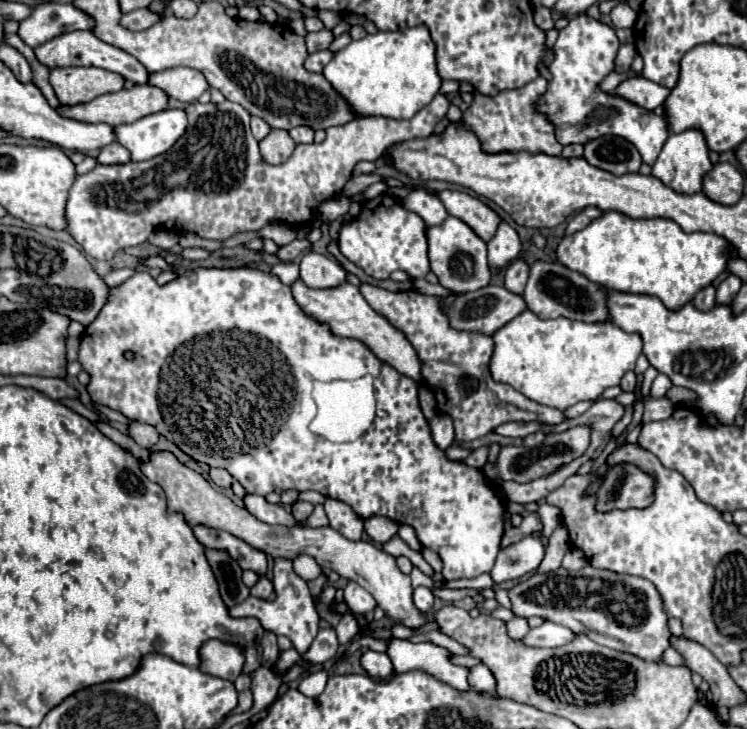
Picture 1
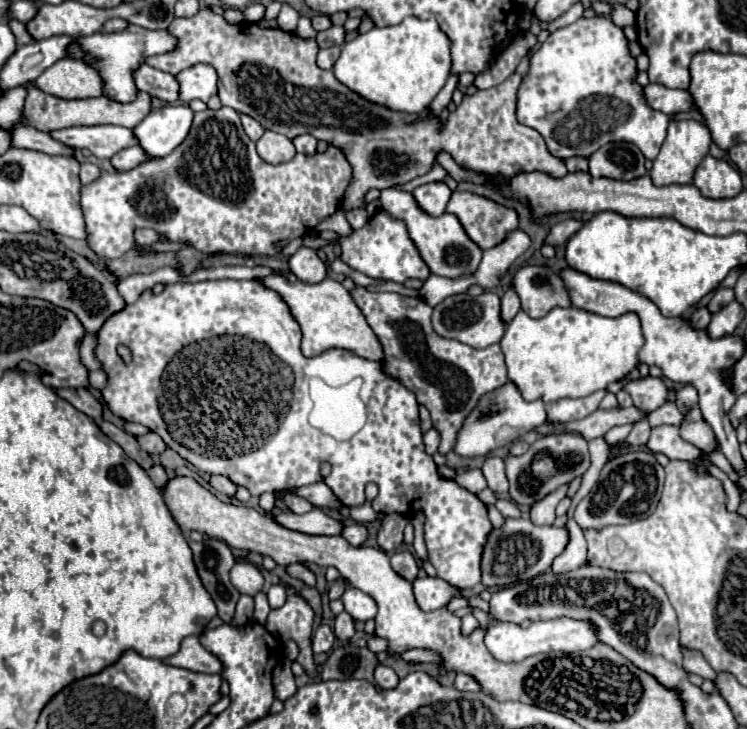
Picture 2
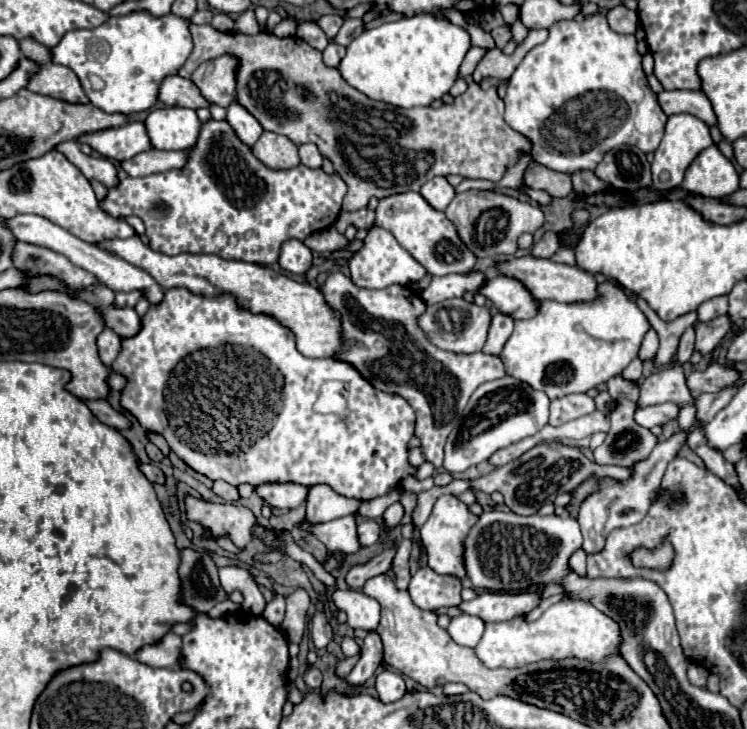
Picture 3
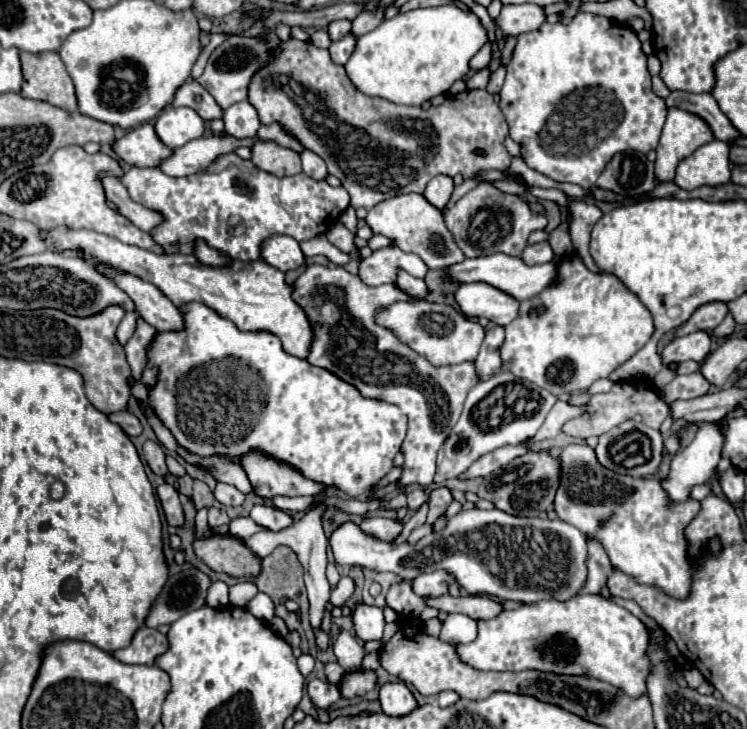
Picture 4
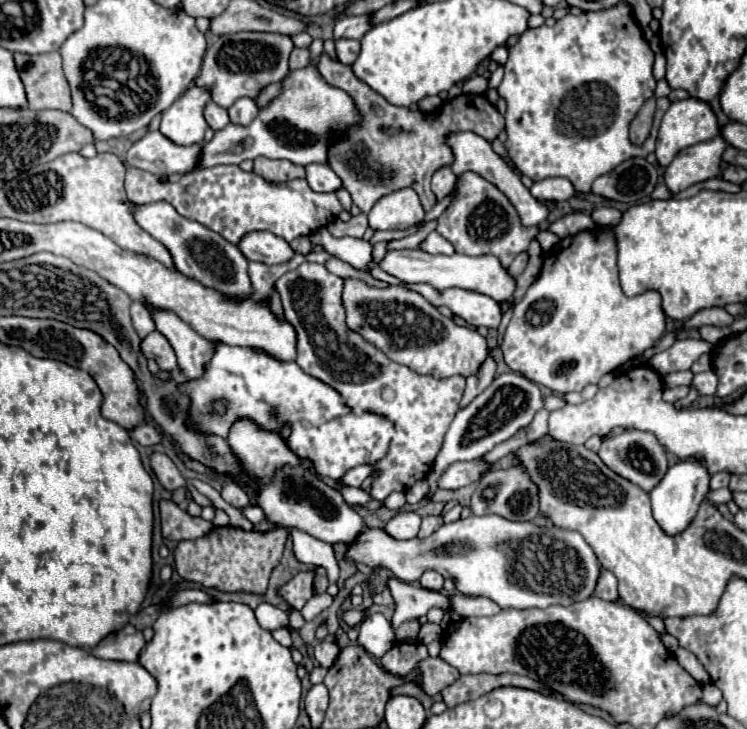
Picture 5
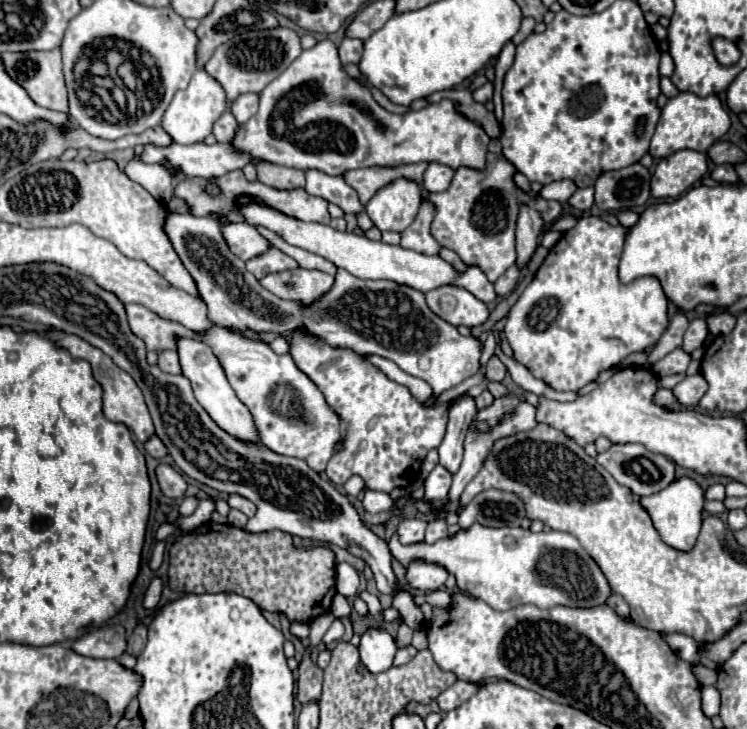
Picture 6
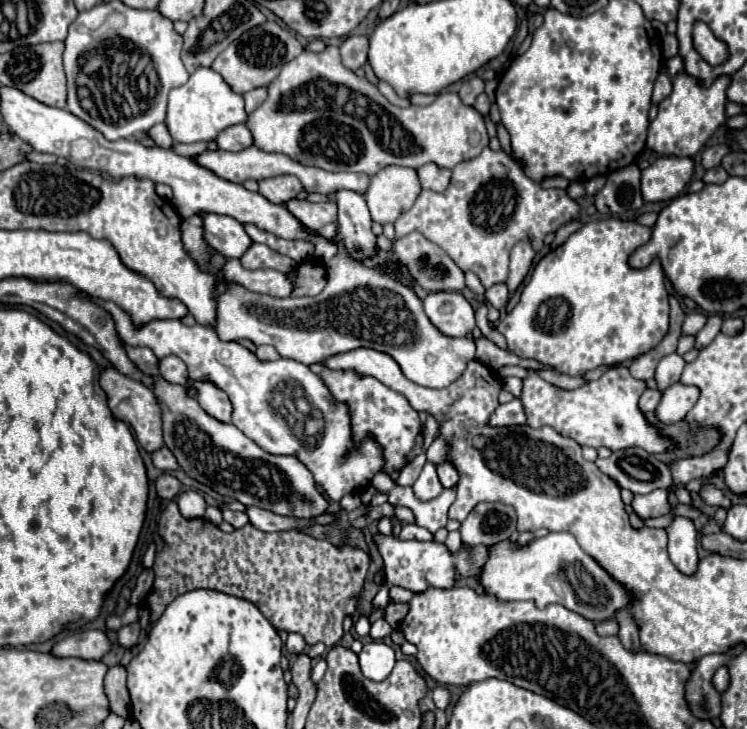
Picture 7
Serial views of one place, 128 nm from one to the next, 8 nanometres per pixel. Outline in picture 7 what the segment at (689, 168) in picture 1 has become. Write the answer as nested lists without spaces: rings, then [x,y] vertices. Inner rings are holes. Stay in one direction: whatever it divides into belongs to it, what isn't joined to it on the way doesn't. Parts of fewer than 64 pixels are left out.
[[[678,72],[676,76],[672,76],[672,94],[658,104],[658,116],[648,128],[646,146],[658,154],[670,156],[694,156],[696,152],[700,152],[706,140],[726,120],[724,104],[728,84],[730,76],[718,76],[710,86],[704,86],[698,78],[686,72]]]

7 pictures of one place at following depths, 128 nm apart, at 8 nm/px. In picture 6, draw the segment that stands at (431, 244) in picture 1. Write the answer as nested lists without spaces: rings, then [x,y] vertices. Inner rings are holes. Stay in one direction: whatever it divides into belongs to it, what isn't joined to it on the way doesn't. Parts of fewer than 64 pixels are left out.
[[[396,178],[368,200],[366,212],[380,230],[402,232],[412,224],[420,202],[420,184],[408,178]],[[442,248],[442,250],[440,250],[440,256],[442,256],[448,264],[452,264],[452,266],[456,268],[456,272],[464,272],[466,264],[460,260],[460,256],[458,256],[456,252],[452,252],[452,250],[448,250],[448,248]]]

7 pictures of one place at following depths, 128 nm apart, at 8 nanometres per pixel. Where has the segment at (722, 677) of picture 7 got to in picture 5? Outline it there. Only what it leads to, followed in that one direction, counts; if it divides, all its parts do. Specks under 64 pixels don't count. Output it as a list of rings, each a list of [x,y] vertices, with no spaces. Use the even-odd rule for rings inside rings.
[[[678,648],[678,650],[674,652],[674,656],[676,656],[676,660],[682,664],[682,668],[684,668],[694,680],[698,680],[700,684],[710,682],[710,676],[708,676],[706,668],[698,662],[698,658],[696,658],[692,652],[688,652],[686,648]]]

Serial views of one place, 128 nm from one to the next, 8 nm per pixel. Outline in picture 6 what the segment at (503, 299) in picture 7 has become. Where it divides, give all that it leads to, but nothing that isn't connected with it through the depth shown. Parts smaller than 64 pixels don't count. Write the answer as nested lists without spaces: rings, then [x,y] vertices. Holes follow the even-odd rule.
[[[514,264],[512,268],[508,268],[508,270],[494,282],[496,294],[498,294],[498,296],[506,296],[506,294],[510,294],[510,292],[514,290],[518,278],[520,278],[520,270],[518,270],[518,266]]]

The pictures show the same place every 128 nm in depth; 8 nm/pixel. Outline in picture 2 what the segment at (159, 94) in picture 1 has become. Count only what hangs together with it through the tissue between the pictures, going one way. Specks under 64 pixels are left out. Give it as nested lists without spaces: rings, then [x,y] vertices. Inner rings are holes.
[[[30,86],[24,100],[24,122],[40,132],[52,132],[70,126],[98,126],[98,124],[116,124],[116,126],[134,128],[148,112],[150,112],[150,96],[146,92],[140,92],[140,96],[130,104],[118,104],[114,100],[108,100],[106,96],[88,98],[88,100],[62,100]]]

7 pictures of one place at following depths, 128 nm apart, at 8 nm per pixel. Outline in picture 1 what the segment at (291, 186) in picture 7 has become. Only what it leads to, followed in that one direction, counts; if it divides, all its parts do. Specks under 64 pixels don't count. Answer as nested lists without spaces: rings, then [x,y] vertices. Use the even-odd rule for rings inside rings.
[[[272,130],[260,142],[260,154],[262,154],[262,158],[268,164],[282,164],[282,162],[286,162],[292,156],[294,148],[296,148],[296,144],[288,136],[286,130]]]

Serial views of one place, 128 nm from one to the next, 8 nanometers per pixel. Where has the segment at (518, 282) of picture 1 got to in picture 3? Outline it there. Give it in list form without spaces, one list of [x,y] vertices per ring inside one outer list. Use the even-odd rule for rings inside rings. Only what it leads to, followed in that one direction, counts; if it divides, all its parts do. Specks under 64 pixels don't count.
[[[496,312],[494,318],[492,318],[490,330],[488,330],[488,340],[482,348],[482,352],[498,356],[502,352],[506,340],[508,340],[508,336],[512,334],[512,326],[514,326],[514,320],[510,316],[504,316],[504,314]]]

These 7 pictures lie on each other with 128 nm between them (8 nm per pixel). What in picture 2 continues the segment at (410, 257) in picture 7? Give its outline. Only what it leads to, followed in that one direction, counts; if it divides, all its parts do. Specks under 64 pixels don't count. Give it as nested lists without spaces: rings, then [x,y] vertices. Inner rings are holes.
[[[204,6],[192,18],[174,18],[174,22],[170,24],[170,32],[178,38],[178,46],[168,54],[148,58],[148,64],[152,68],[178,74],[200,62],[212,64],[220,76],[218,94],[220,94],[222,106],[230,106],[240,114],[248,114],[254,120],[258,120],[266,130],[284,134],[290,140],[300,134],[312,134],[316,140],[324,140],[344,152],[348,164],[352,166],[352,180],[344,194],[342,212],[362,208],[364,196],[372,188],[386,190],[386,188],[402,186],[418,176],[428,174],[436,162],[438,152],[442,150],[448,152],[458,166],[464,166],[488,176],[502,176],[506,180],[510,180],[512,176],[518,176],[520,172],[544,172],[552,178],[562,178],[568,174],[564,162],[546,150],[544,138],[536,130],[522,126],[516,120],[516,90],[520,86],[520,78],[528,72],[528,56],[520,60],[518,70],[510,78],[506,78],[502,84],[488,90],[478,90],[474,96],[464,94],[460,106],[448,114],[446,122],[442,122],[438,116],[432,116],[430,110],[422,110],[420,114],[406,114],[406,112],[388,110],[386,106],[364,100],[360,94],[352,92],[348,86],[338,82],[332,70],[318,68],[316,54],[320,48],[316,40],[304,40],[304,38],[298,38],[296,34],[290,34],[290,32],[286,34],[280,28],[262,30],[256,24],[250,26],[246,22],[228,24],[222,16],[210,12],[210,8]]]

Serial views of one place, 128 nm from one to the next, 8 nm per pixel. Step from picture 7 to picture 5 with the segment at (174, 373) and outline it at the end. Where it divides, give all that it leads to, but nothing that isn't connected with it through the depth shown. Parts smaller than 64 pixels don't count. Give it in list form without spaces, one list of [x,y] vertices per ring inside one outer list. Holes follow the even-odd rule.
[[[152,332],[142,340],[142,354],[146,358],[154,358],[160,366],[160,370],[176,370],[176,354],[170,346],[170,342],[160,334],[160,332]]]

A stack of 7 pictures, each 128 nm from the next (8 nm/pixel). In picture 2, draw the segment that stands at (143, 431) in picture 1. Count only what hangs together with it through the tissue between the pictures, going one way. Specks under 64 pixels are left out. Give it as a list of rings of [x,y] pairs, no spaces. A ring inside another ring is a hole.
[[[150,432],[146,436],[138,436],[138,444],[140,444],[142,450],[146,450],[152,456],[158,456],[158,454],[162,454],[166,450],[164,440],[158,434],[154,434],[154,432]]]

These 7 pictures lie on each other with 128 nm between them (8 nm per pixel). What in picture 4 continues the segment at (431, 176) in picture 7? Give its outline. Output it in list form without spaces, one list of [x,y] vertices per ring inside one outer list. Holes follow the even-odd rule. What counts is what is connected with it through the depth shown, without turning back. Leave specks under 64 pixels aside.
[[[434,176],[426,186],[424,198],[436,208],[444,208],[452,196],[452,190],[454,190],[454,182],[450,176]]]

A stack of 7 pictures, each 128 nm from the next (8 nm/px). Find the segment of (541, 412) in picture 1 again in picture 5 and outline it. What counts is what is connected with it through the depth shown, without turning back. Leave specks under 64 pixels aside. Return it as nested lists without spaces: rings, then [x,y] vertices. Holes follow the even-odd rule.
[[[304,262],[296,270],[282,274],[276,280],[274,290],[280,294],[286,320],[296,328],[296,360],[294,362],[308,376],[318,378],[320,382],[334,388],[342,396],[344,404],[348,404],[350,408],[356,408],[362,412],[372,412],[372,414],[384,416],[390,422],[394,422],[394,436],[390,440],[388,454],[384,456],[384,460],[378,460],[376,464],[360,464],[356,468],[350,468],[340,478],[340,482],[346,486],[360,486],[366,480],[366,476],[376,474],[376,478],[372,482],[372,498],[382,502],[390,492],[394,492],[394,490],[406,492],[414,482],[424,480],[428,476],[428,472],[432,468],[432,460],[436,458],[436,452],[440,452],[440,444],[444,442],[444,436],[458,412],[458,402],[462,398],[466,380],[462,376],[452,376],[452,378],[444,378],[444,380],[438,380],[432,376],[420,376],[420,374],[408,370],[406,366],[392,362],[386,354],[382,354],[378,348],[368,344],[360,334],[348,330],[344,324],[342,286],[344,286],[344,280],[336,274],[330,274],[324,264]]]

